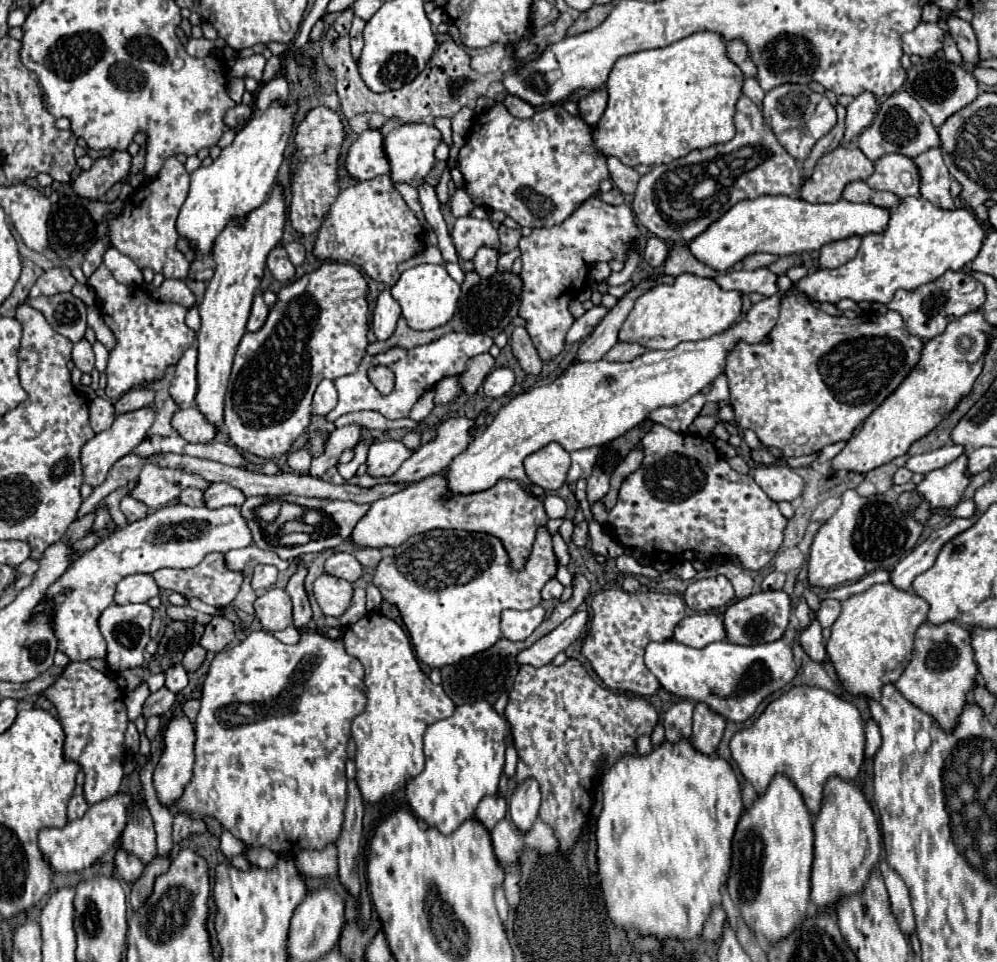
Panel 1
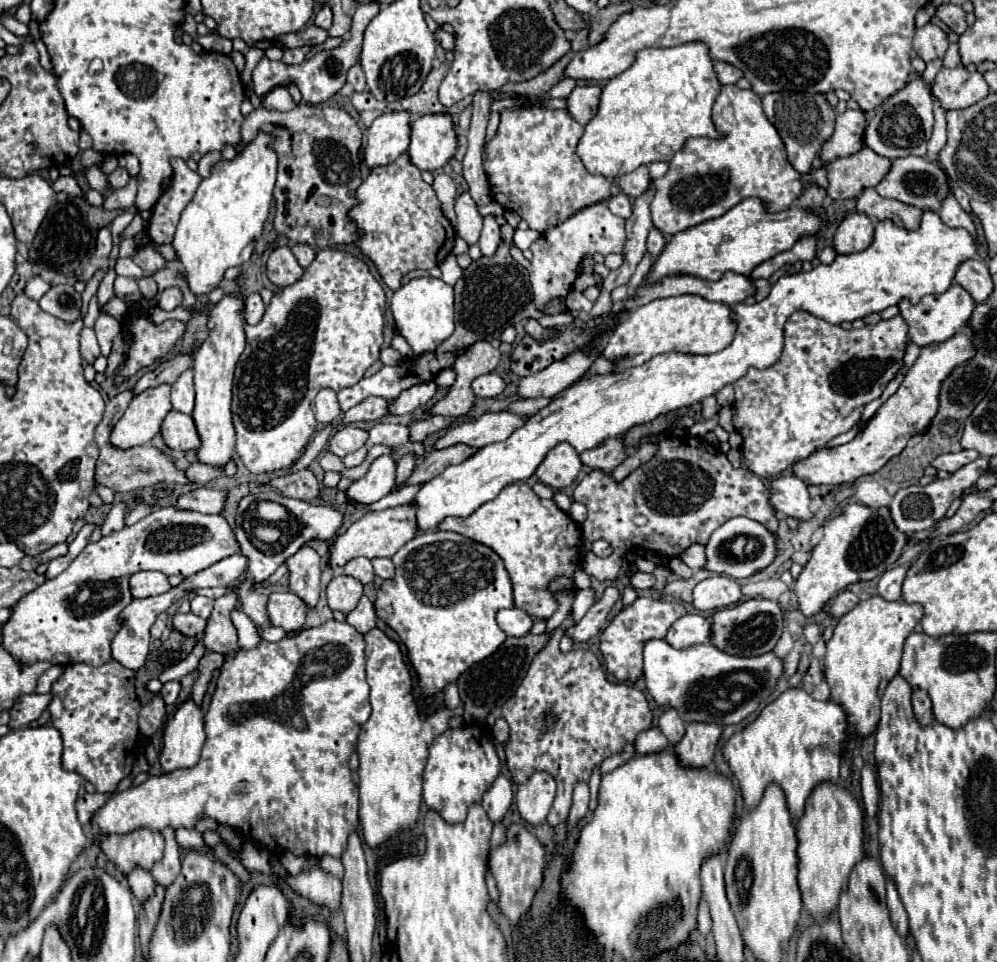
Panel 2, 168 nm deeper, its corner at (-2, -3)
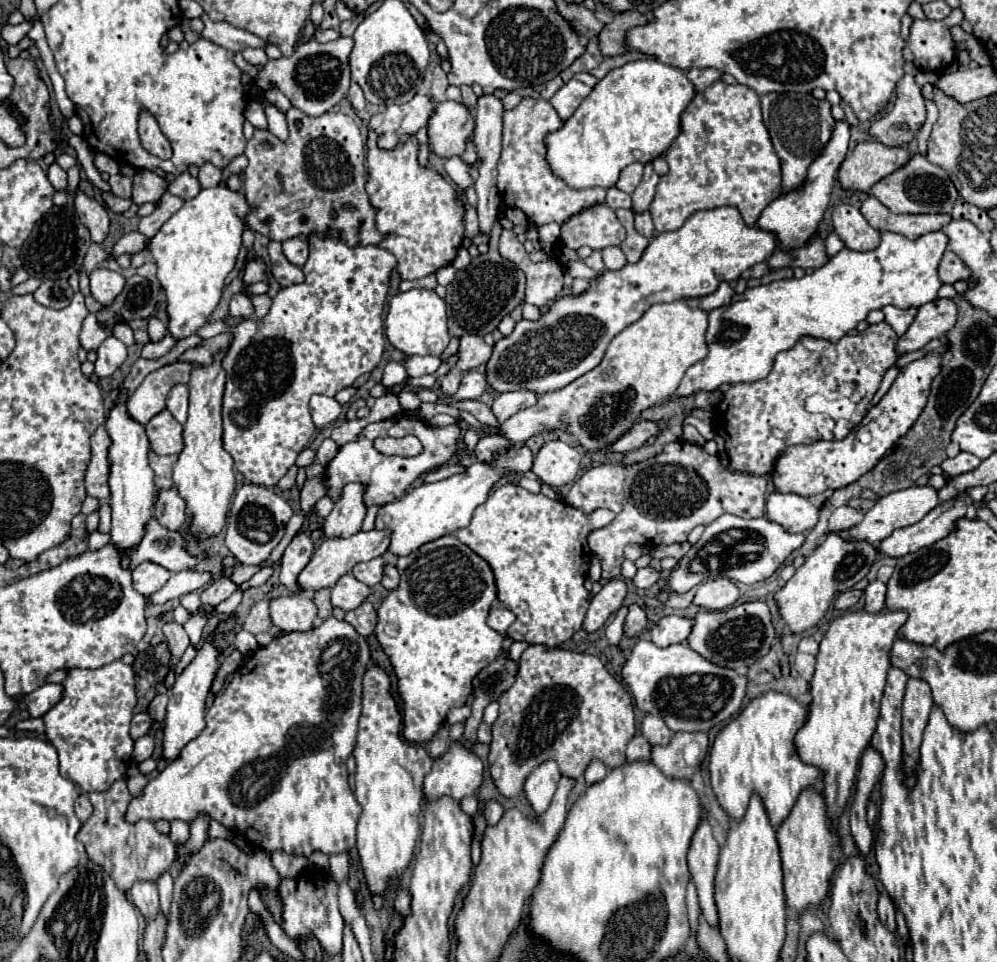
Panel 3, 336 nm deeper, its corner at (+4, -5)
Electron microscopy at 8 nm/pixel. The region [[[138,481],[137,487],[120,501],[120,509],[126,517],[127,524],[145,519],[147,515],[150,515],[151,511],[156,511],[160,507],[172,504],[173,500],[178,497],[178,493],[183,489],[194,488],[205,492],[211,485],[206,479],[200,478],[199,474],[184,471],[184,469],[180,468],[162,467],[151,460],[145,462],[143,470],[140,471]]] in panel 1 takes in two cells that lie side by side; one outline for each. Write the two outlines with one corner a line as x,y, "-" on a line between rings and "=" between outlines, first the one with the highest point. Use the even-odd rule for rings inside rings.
147,461
140,471
139,484
128,494
131,498
145,503
151,511
172,504
183,489
207,490
211,483
199,474
180,468
162,467
155,461
=
128,494
120,501
120,509
126,517
127,524
145,519
151,512
145,503
140,503
137,499
131,498

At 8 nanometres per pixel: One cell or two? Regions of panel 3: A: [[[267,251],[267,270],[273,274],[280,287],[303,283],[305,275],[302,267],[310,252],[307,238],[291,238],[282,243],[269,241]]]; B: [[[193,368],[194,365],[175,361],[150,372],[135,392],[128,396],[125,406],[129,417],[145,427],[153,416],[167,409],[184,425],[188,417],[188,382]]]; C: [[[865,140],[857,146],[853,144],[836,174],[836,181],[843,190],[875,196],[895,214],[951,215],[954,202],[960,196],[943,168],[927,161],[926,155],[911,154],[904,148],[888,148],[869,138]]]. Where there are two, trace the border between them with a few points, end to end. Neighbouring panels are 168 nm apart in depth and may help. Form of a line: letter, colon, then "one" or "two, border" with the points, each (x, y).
A: two, border (282, 243), (282, 253), (292, 263), (301, 267)
B: two, border (187, 384), (179, 382), (168, 392), (165, 399), (166, 408)
C: two, border (910, 153), (905, 163), (879, 179), (870, 188), (869, 193)

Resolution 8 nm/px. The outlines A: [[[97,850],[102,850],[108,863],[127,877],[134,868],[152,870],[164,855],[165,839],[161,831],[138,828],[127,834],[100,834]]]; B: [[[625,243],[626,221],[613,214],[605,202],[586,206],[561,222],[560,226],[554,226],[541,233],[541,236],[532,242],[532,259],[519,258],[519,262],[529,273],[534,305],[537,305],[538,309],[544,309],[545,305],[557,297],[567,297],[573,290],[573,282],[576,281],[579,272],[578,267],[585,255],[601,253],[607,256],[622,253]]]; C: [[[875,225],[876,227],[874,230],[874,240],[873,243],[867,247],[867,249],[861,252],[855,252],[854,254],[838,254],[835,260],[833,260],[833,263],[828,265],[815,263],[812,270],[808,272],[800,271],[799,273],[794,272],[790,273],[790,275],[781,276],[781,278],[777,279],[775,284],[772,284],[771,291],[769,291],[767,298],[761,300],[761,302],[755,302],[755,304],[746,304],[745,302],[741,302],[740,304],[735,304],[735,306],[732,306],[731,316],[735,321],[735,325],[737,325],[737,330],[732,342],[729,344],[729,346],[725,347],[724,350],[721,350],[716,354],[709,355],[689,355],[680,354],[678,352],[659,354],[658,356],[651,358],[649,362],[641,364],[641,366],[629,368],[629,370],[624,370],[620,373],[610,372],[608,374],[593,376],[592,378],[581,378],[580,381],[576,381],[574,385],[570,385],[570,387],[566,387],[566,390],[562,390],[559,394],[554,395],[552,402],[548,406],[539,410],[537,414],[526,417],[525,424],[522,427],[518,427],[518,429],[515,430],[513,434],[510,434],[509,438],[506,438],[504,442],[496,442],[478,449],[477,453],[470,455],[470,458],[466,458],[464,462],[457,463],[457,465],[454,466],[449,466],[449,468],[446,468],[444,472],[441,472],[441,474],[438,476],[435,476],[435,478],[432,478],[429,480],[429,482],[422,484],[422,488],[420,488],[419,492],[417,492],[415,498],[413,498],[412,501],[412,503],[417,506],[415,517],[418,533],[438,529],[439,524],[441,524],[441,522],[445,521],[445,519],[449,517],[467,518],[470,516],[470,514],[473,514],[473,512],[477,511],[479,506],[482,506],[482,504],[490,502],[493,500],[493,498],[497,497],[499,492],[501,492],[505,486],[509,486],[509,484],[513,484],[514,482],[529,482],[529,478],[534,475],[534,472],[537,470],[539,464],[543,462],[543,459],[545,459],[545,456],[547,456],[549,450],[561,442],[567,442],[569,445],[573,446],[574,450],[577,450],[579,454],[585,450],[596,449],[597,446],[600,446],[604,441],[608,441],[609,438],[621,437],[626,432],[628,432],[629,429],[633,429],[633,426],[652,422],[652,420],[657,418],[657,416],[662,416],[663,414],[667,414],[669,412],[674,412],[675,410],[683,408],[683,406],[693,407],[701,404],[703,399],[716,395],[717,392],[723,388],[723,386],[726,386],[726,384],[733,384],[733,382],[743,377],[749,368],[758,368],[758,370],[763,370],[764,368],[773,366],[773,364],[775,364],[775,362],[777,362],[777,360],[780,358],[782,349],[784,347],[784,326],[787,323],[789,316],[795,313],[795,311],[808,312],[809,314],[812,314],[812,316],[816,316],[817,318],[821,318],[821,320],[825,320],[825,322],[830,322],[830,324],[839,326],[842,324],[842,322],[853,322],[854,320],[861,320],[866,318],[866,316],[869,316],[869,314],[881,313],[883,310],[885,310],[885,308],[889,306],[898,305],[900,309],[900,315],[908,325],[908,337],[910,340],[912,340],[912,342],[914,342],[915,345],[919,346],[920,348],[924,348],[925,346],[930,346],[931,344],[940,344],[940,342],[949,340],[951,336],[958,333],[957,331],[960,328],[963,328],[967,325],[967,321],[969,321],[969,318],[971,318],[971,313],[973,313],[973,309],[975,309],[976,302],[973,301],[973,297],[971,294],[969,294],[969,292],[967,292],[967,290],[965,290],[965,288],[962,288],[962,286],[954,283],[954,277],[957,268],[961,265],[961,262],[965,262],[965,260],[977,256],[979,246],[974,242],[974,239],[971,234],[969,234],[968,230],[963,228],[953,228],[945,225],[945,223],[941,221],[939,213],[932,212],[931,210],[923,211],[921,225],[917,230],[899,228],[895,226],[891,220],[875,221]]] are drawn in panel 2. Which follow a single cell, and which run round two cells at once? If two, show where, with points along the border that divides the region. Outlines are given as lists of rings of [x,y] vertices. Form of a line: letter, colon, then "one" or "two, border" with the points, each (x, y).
A: one
B: one
C: two, border (954, 283), (941, 293), (930, 293), (923, 296), (916, 303), (904, 298), (898, 305)

